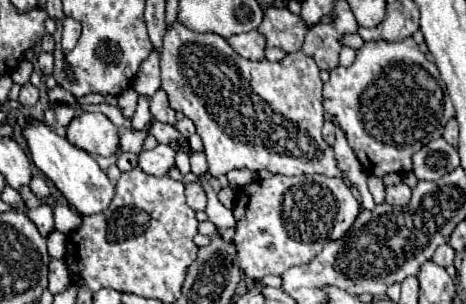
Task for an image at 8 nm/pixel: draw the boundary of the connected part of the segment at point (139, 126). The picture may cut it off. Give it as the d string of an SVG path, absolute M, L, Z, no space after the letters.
M138 96L138 106L136 106L136 111L132 117L132 128L134 130L144 130L152 120L152 114L148 110L148 102L150 102L148 96Z

